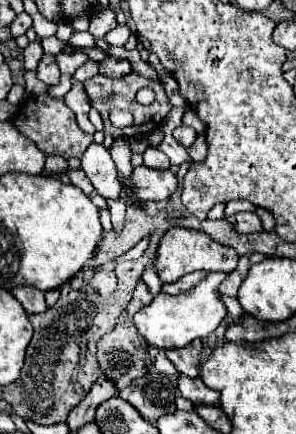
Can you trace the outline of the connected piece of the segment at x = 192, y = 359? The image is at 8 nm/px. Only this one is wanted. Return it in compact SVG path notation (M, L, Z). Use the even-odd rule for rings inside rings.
M196 340L184 348L166 350L166 356L176 366L176 370L180 374L198 378L198 374L200 374L200 352L202 352L202 344L200 344L200 340Z

